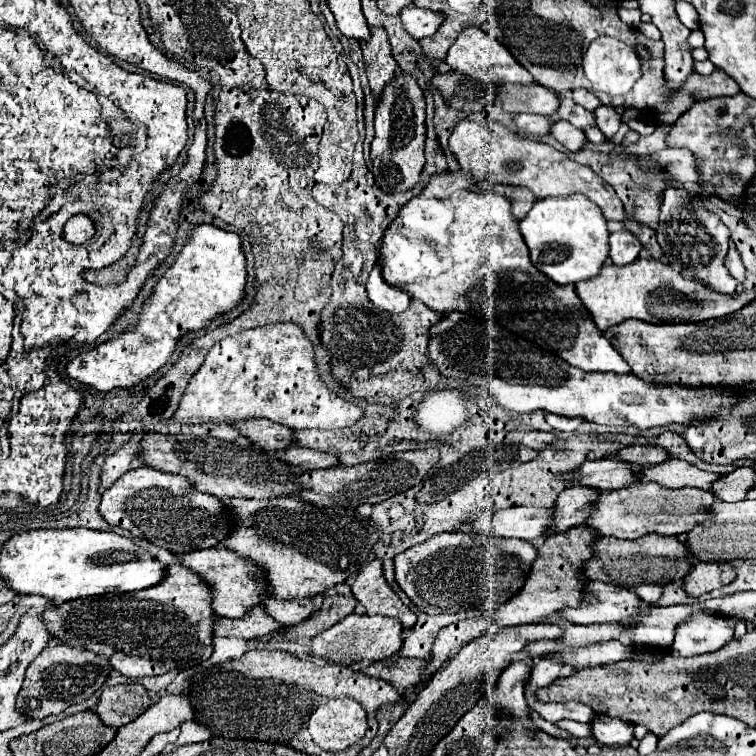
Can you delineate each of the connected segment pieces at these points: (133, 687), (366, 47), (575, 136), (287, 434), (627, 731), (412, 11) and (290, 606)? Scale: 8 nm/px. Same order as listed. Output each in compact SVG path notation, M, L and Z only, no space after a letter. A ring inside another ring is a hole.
M138 682L116 684L102 690L96 706L96 714L102 724L120 728L132 722L134 718L138 718L150 704L152 698L142 684Z
M382 28L372 30L372 38L368 42L362 42L360 46L362 46L366 76L368 76L372 94L376 96L376 100L380 100L386 84L394 80L396 70L398 70L398 64L390 52L386 32Z
M556 120L552 126L550 126L550 134L562 144L566 146L568 150L576 152L582 148L582 144L586 142L586 136L582 130L574 128L570 122L564 122L564 120Z
M240 420L230 424L234 430L244 434L252 444L258 444L264 450L284 450L292 444L292 430L270 420Z
M596 716L592 720L592 736L604 746L626 746L634 738L634 726L624 720Z
M408 6L400 12L400 20L402 20L402 26L404 30L420 40L420 38L426 38L426 36L432 36L438 28L438 24L442 22L442 16L438 12L432 12L432 10L422 10L422 8L416 8L416 6Z
M266 598L262 602L262 608L266 614L270 614L278 624L290 626L298 620L304 620L314 610L314 604L310 598L298 598L298 600L278 600L278 598Z

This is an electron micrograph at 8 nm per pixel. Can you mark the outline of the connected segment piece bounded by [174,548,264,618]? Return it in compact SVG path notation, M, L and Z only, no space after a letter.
M208 548L208 550L194 550L186 554L174 554L182 566L186 566L196 576L202 576L212 590L212 610L218 616L226 618L240 618L252 606L258 606L264 600L264 576L262 570L254 564L246 564L240 556L234 556L226 548Z

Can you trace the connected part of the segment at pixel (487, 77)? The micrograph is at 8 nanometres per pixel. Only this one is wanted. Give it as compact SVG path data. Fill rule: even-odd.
M480 26L464 28L460 32L460 36L456 38L456 42L450 46L444 62L452 70L458 70L462 74L468 74L470 78L478 78L478 80L494 84L494 86L500 86L506 82L512 82L512 84L534 84L536 82L534 76L518 60L514 60L514 56L500 42L496 42L492 36L488 36Z

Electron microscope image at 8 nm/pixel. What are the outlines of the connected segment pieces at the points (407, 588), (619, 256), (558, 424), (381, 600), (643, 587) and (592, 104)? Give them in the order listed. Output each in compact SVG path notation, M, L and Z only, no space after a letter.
M442 532L394 556L394 576L406 596L426 614L466 612L480 604L500 606L510 594L516 594L530 564L534 562L536 548L526 540L478 536L474 532Z
M618 230L614 234L610 234L608 238L610 244L610 262L616 266L626 266L632 264L638 258L638 252L642 248L642 244L636 240L636 236L628 230Z
M546 414L546 422L554 428L554 430L560 430L560 432L572 432L580 426L582 420L578 418L564 418L564 416L554 416L554 414Z
M380 560L368 562L358 572L352 582L352 594L366 608L366 614L394 616L402 622L404 628L412 628L416 624L416 614L408 606L404 606L394 590L386 584Z
M640 584L636 586L636 594L648 604L656 604L662 598L662 586L660 584Z
M574 90L572 92L572 98L574 98L574 102L576 104L580 104L580 106L584 106L586 110L594 110L594 108L598 108L600 106L600 100L592 94L592 92L588 92L588 90Z

